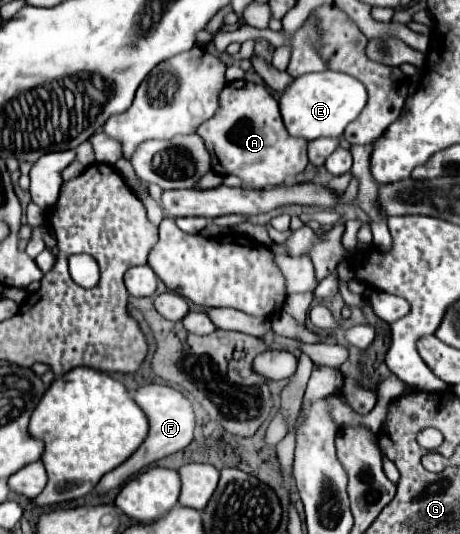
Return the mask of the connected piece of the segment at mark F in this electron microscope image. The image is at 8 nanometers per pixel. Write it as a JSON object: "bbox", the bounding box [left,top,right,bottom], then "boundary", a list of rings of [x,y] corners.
{"bbox":[96,384,194,492],"boundary":[[[146,384],[146,386],[140,386],[134,394],[134,402],[142,408],[142,412],[146,412],[146,418],[148,418],[148,424],[150,424],[150,432],[146,434],[146,440],[140,444],[138,452],[134,452],[134,456],[130,456],[130,460],[122,462],[118,468],[114,468],[112,472],[108,472],[96,486],[98,492],[108,492],[116,486],[120,486],[124,480],[128,480],[132,474],[140,472],[144,466],[164,458],[164,456],[170,456],[182,448],[186,448],[192,438],[194,438],[194,410],[192,410],[192,404],[188,398],[184,398],[178,390],[170,388],[170,386],[162,386],[162,384]]]}

